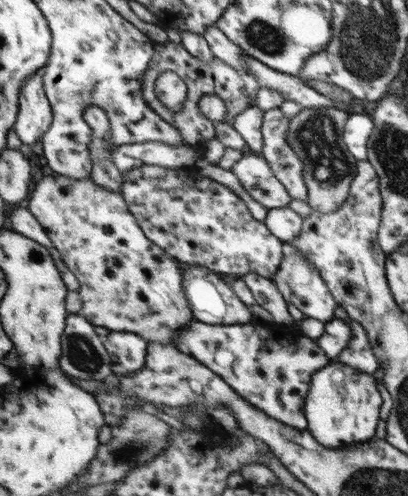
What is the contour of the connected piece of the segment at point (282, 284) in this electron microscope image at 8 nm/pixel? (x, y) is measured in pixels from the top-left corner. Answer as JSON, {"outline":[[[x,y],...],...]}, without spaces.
{"outline":[[[288,243],[285,244],[284,252],[285,260],[283,260],[280,270],[270,279],[283,300],[287,304],[294,304],[302,312],[304,318],[314,318],[324,324],[334,320],[333,317],[338,304],[329,292],[314,263],[304,256],[302,251],[298,251],[296,247],[292,247]]]}

